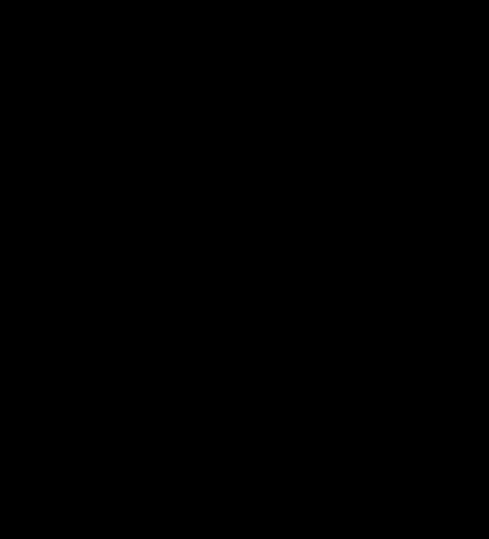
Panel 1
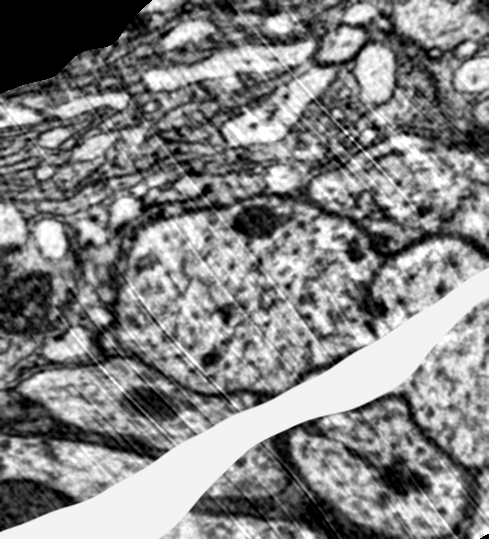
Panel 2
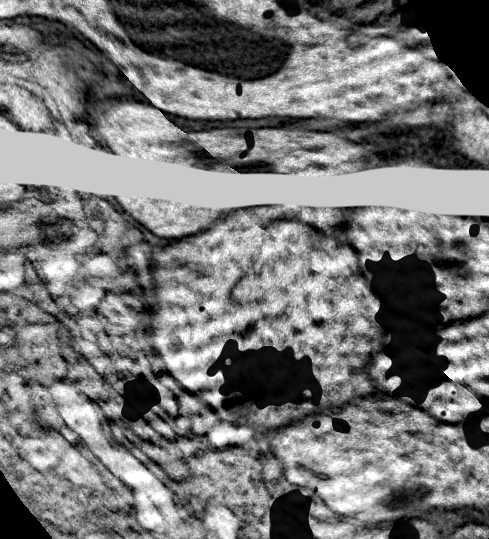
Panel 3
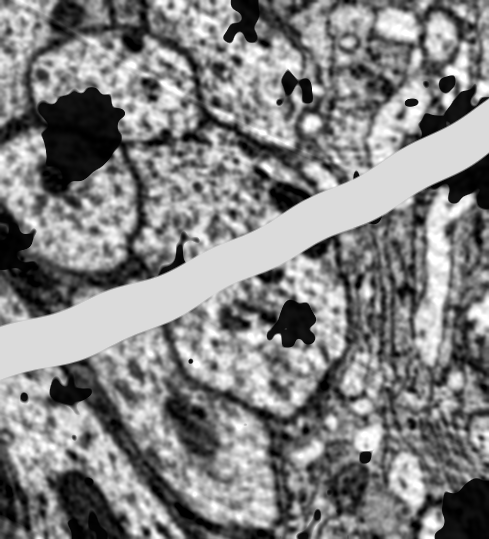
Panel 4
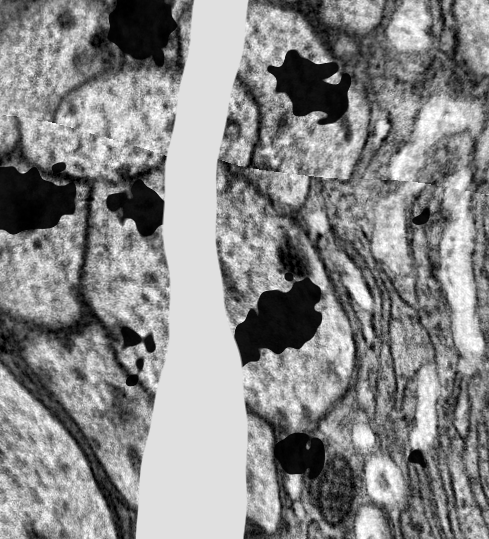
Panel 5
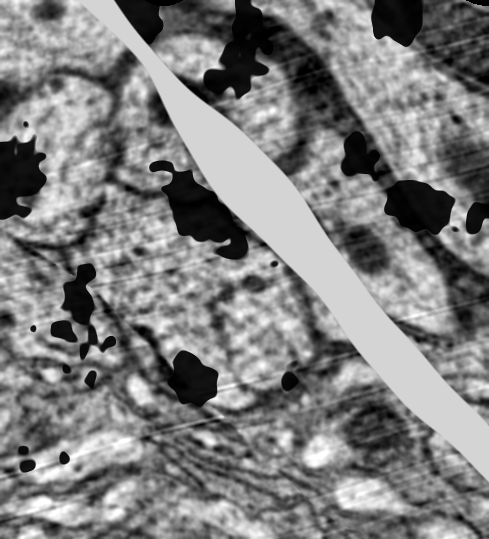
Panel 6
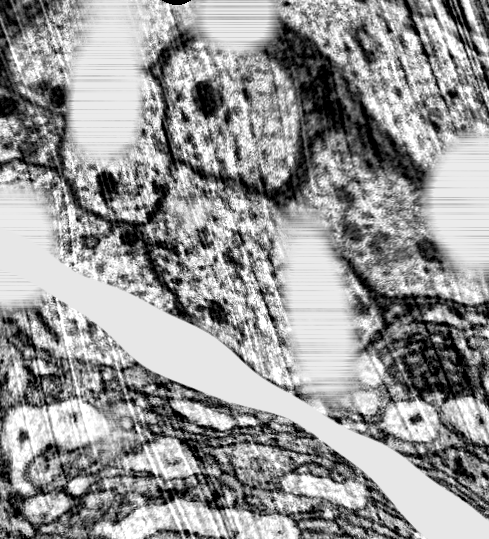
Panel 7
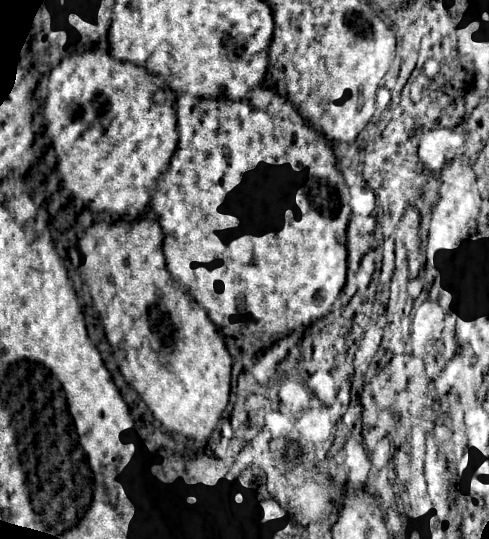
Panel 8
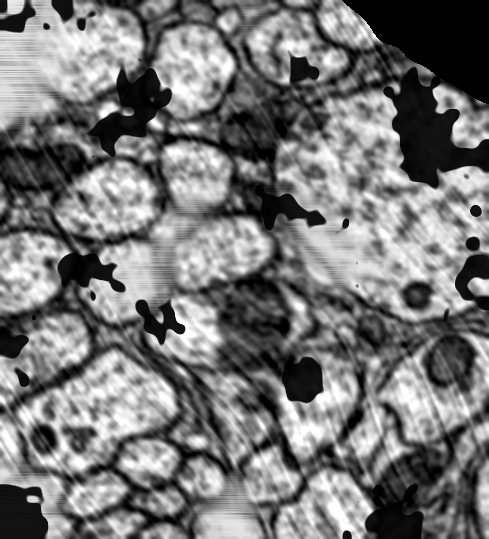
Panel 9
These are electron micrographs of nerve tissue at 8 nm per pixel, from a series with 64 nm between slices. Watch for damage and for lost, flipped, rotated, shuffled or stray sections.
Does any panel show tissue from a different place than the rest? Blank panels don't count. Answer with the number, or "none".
9

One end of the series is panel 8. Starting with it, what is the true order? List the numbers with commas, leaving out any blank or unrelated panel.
8, 3, 4, 6, 2, 5, 7

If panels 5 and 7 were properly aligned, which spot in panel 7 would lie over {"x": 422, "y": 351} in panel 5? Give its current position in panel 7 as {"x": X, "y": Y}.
{"x": 262, "y": 478}

